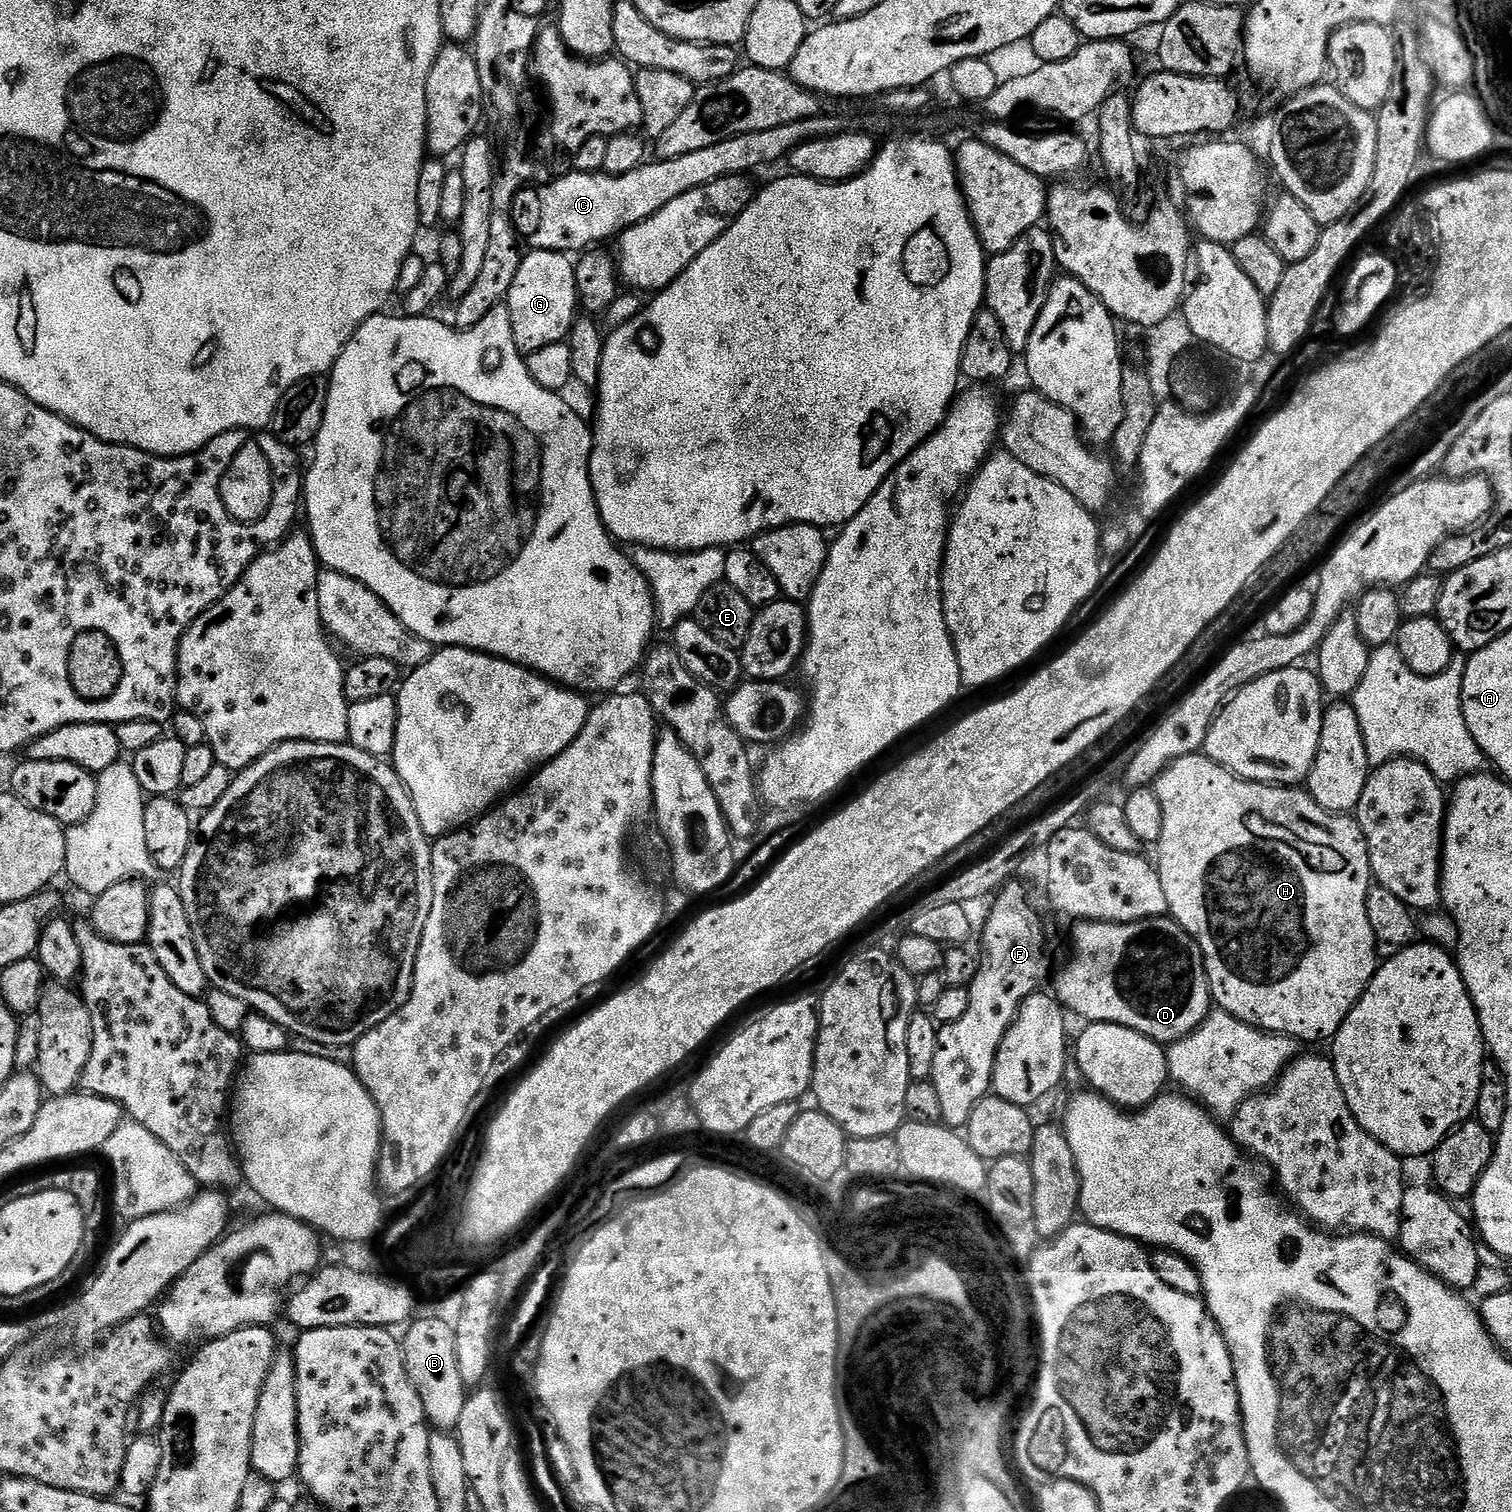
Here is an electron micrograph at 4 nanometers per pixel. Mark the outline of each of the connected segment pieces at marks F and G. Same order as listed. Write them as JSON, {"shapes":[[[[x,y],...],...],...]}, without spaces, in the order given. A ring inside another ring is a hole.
{"shapes":[[[[1018,879],[1008,880],[995,893],[996,901],[988,912],[988,921],[984,924],[984,956],[979,957],[980,965],[974,974],[967,990],[970,1003],[966,1014],[958,1018],[958,1022],[939,1025],[938,1051],[934,1053],[934,1070],[932,1071],[932,1085],[938,1090],[938,1103],[942,1105],[942,1121],[947,1127],[957,1130],[963,1129],[968,1123],[970,1114],[974,1114],[974,1106],[986,1095],[989,1095],[994,1074],[994,1062],[998,1054],[998,1046],[1002,1038],[1010,1030],[1022,1002],[1030,998],[1043,984],[1044,980],[1044,924],[1028,897],[1028,888],[1019,884]]],[[[532,250],[529,253],[521,259],[518,274],[506,297],[514,342],[522,354],[542,350],[542,346],[565,343],[568,332],[578,319],[573,257],[562,252]]]]}

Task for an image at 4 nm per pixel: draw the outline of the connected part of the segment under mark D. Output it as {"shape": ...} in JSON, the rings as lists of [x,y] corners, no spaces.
{"shape":[[[1171,915],[1155,916],[1149,920],[1122,922],[1121,924],[1085,920],[1077,923],[1075,927],[1077,928],[1072,932],[1072,961],[1069,962],[1068,969],[1065,972],[1057,974],[1056,989],[1054,989],[1056,999],[1064,1005],[1071,1015],[1073,1012],[1074,1015],[1081,1016],[1084,1022],[1094,1024],[1121,1024],[1146,1034],[1152,1040],[1158,1041],[1159,1044],[1171,1046],[1177,1044],[1182,1038],[1186,1038],[1198,1026],[1202,1026],[1202,1022],[1208,1017],[1209,1012],[1213,1011],[1214,1001],[1212,992],[1208,988],[1208,975],[1204,969],[1202,950],[1198,946],[1198,942],[1194,942],[1192,935],[1177,920],[1172,919]]]}

